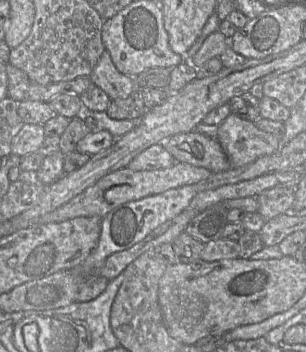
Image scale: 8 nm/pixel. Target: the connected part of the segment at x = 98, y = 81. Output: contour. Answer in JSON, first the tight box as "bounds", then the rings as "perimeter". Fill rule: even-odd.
{"bounds":[89,49,136,100],"perimeter":[[[106,49],[89,76],[95,86],[113,100],[126,99],[136,89],[134,78],[121,73],[114,65]]]}

